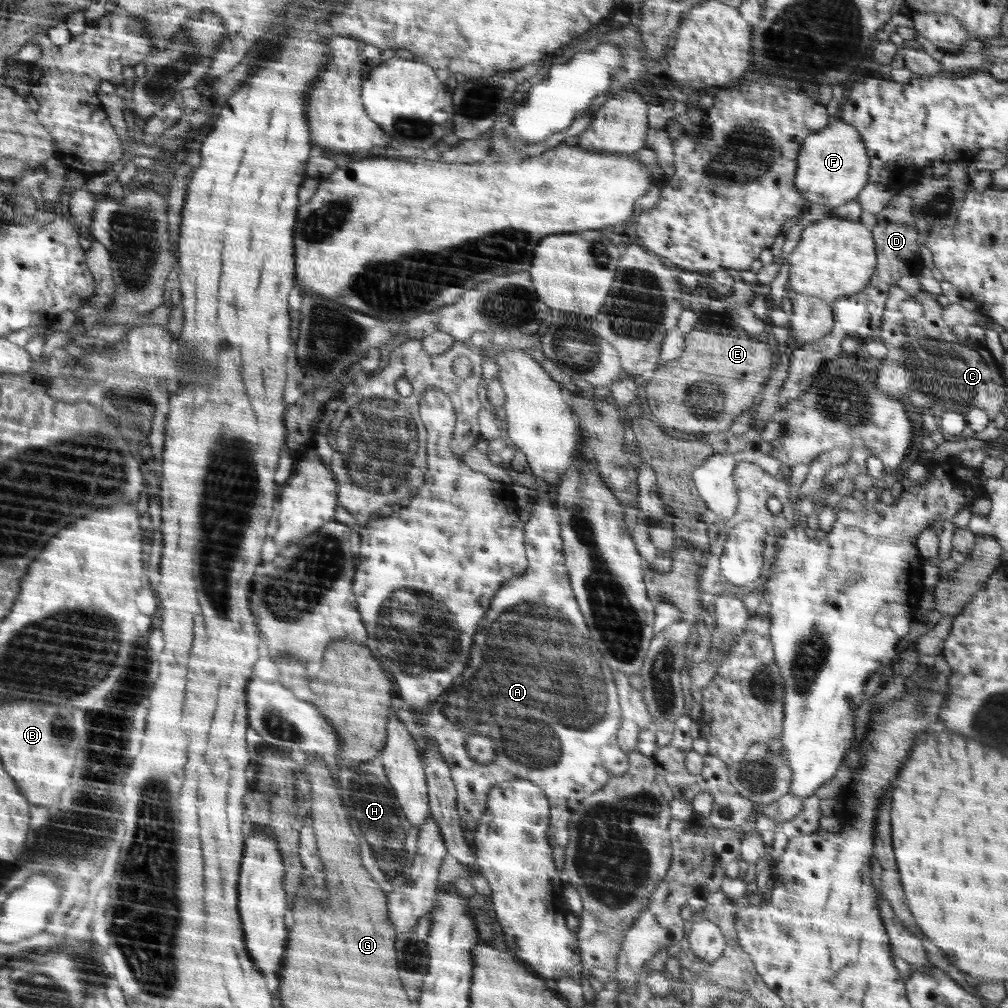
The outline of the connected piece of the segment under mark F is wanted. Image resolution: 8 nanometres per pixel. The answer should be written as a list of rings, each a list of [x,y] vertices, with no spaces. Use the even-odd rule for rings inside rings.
[[[839,120],[805,139],[797,159],[796,187],[810,205],[822,203],[834,211],[860,195],[869,182],[870,164],[870,155],[860,131]]]

